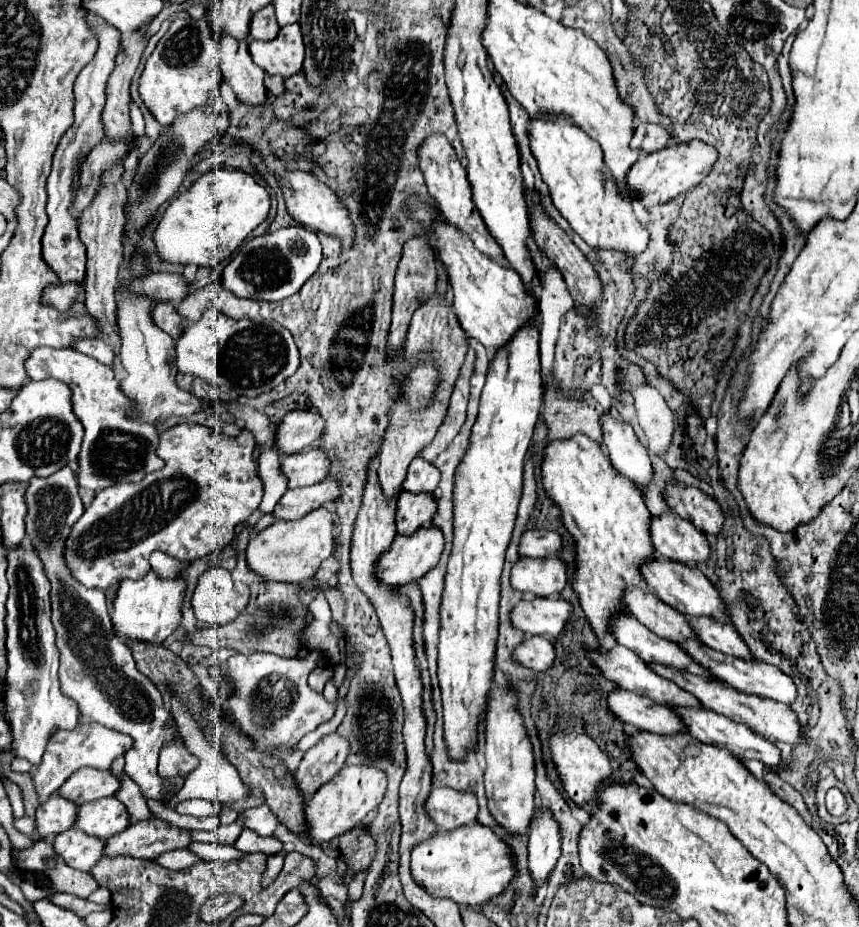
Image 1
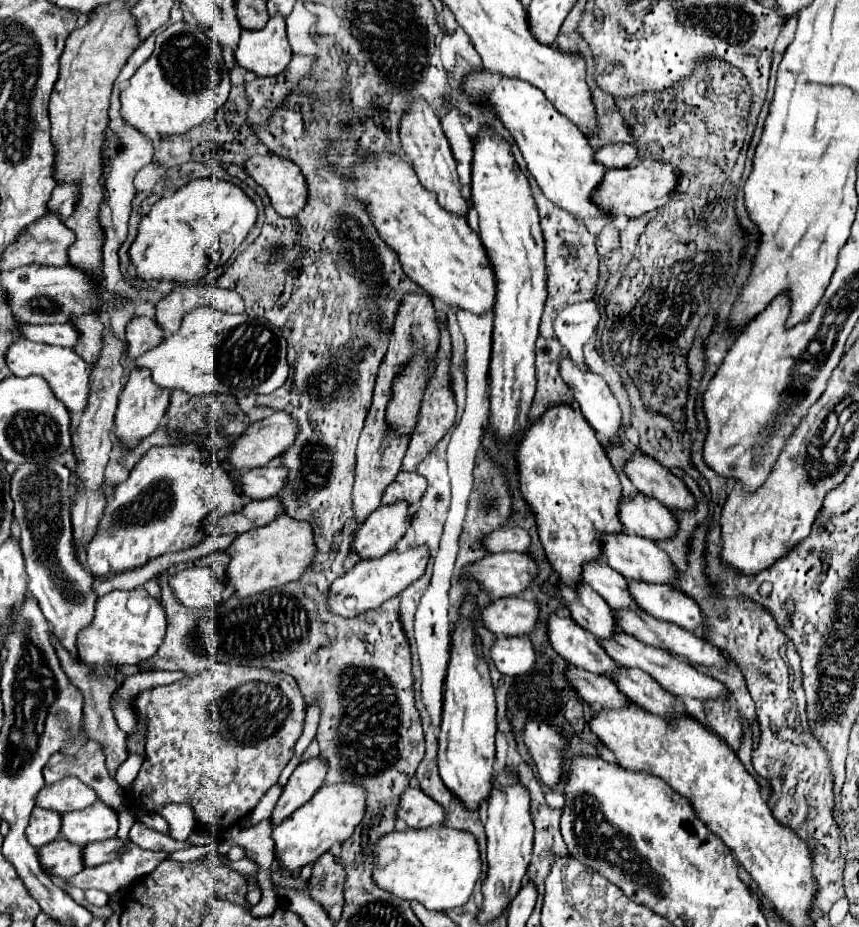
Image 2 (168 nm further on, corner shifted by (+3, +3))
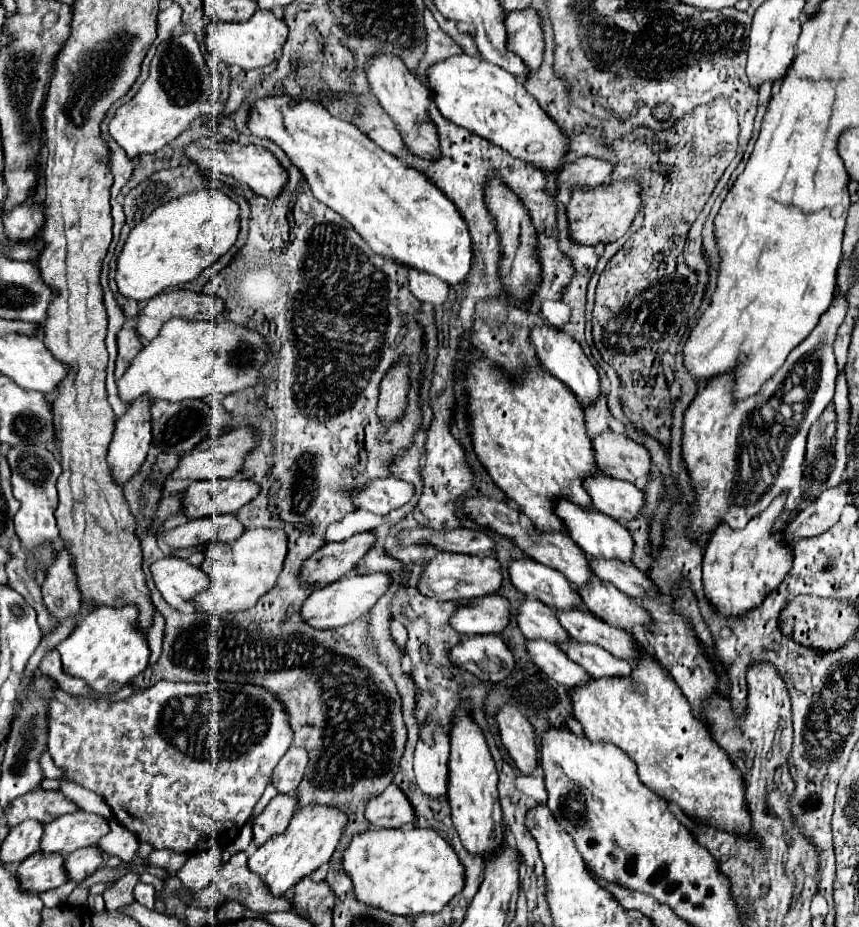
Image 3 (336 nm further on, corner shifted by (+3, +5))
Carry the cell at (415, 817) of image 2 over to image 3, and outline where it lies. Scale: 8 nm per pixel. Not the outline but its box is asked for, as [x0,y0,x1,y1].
[365,784,417,828]

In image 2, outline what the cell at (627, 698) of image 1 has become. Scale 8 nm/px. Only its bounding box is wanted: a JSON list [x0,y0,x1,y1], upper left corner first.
[565,664,629,712]

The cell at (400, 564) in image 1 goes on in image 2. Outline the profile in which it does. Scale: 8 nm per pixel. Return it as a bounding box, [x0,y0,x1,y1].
[327,546,429,618]

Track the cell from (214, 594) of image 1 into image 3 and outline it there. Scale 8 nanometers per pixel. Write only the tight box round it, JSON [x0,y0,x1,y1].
[151,556,209,608]

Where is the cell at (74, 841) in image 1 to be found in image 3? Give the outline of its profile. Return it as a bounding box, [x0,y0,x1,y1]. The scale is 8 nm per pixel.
[17,854,67,892]

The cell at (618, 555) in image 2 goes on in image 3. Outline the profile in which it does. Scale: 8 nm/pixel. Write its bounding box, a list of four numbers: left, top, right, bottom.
[557,500,633,562]

